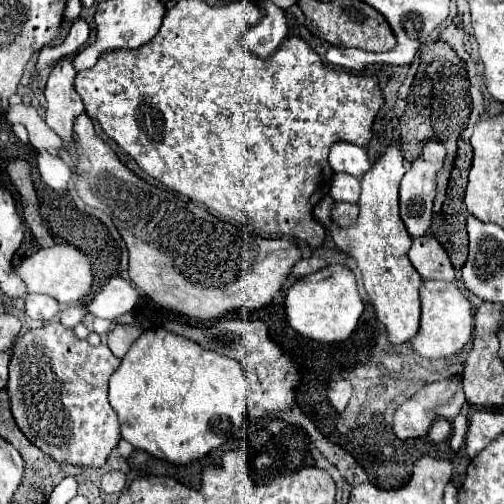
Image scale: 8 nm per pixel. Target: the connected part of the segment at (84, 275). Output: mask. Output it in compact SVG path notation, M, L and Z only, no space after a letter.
M56 244L50 248L40 248L36 254L26 258L16 268L16 274L26 282L28 292L48 294L66 306L82 302L90 294L90 288L94 282L90 260L86 258L86 254L82 254L78 248L70 244Z

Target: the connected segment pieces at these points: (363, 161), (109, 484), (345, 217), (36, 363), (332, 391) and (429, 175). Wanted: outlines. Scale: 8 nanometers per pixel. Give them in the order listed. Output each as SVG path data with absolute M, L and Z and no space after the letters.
M334 142L330 148L330 166L334 172L346 172L356 178L362 178L364 172L370 168L370 160L366 148L360 148L350 142Z
M116 470L116 472L110 472L110 474L106 474L102 478L102 486L100 488L106 494L120 494L124 490L124 486L126 486L126 476Z
M334 202L332 204L332 219L341 227L346 227L356 222L358 218L358 204L348 202Z
M48 322L42 328L28 330L12 346L10 380L6 386L10 396L10 410L18 428L34 446L38 446L56 462L104 466L108 454L122 440L118 416L108 402L108 380L118 366L120 358L116 358L108 346L90 346L86 340L76 338L74 332L64 328L60 322Z
M338 380L328 386L328 400L336 408L336 412L342 412L352 396L352 384L348 380Z
M428 142L424 146L418 162L408 166L408 170L400 182L400 216L412 238L424 236L432 224L432 202L436 196L436 172L442 168L444 156L446 156L446 150L440 142Z

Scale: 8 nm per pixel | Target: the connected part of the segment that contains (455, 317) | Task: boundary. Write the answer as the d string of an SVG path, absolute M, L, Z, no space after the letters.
M424 280L420 286L422 320L418 334L410 340L412 350L422 358L448 358L464 350L474 334L474 316L470 300L460 292L454 282Z

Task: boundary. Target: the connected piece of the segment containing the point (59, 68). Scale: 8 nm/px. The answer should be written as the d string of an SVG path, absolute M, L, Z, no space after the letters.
M60 58L48 76L44 90L46 96L46 124L64 140L68 146L72 142L72 122L84 112L82 98L74 90L76 70L70 58Z

